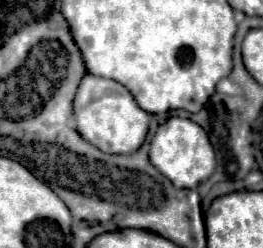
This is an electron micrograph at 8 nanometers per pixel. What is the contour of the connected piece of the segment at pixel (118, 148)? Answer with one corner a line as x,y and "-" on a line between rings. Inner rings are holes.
85,74
77,88
73,110
75,110
77,132
105,154
133,154
145,142
149,128
149,114
141,110
133,94
115,80

